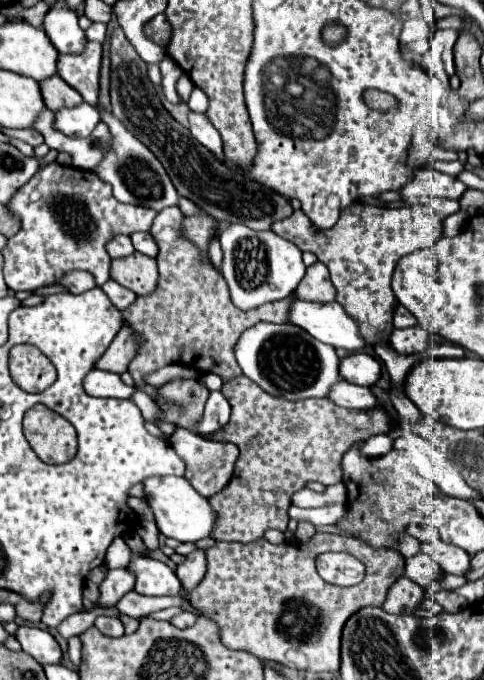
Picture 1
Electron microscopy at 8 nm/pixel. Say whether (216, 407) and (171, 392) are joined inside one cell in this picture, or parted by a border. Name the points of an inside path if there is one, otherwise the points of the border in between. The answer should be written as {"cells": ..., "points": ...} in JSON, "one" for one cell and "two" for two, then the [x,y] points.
{"cells":"two","points":[[195,432],[196,427],[202,422],[205,406],[211,393]]}

